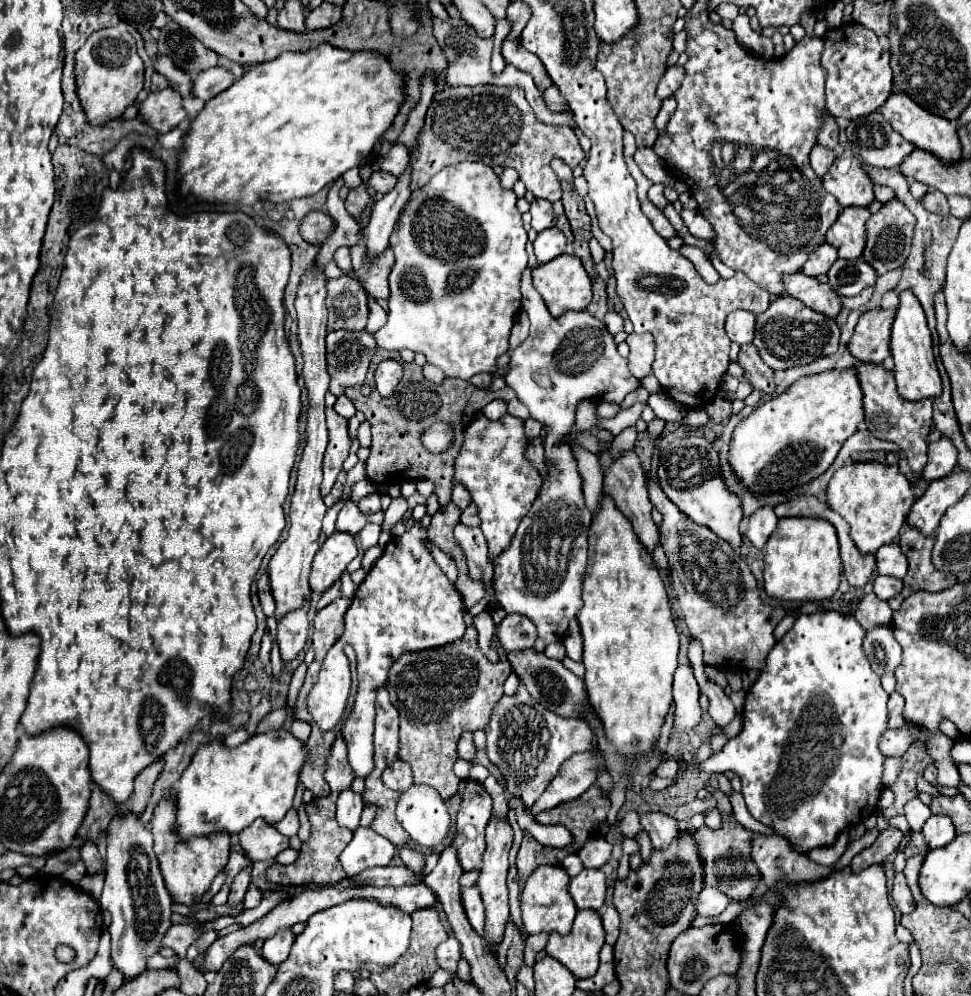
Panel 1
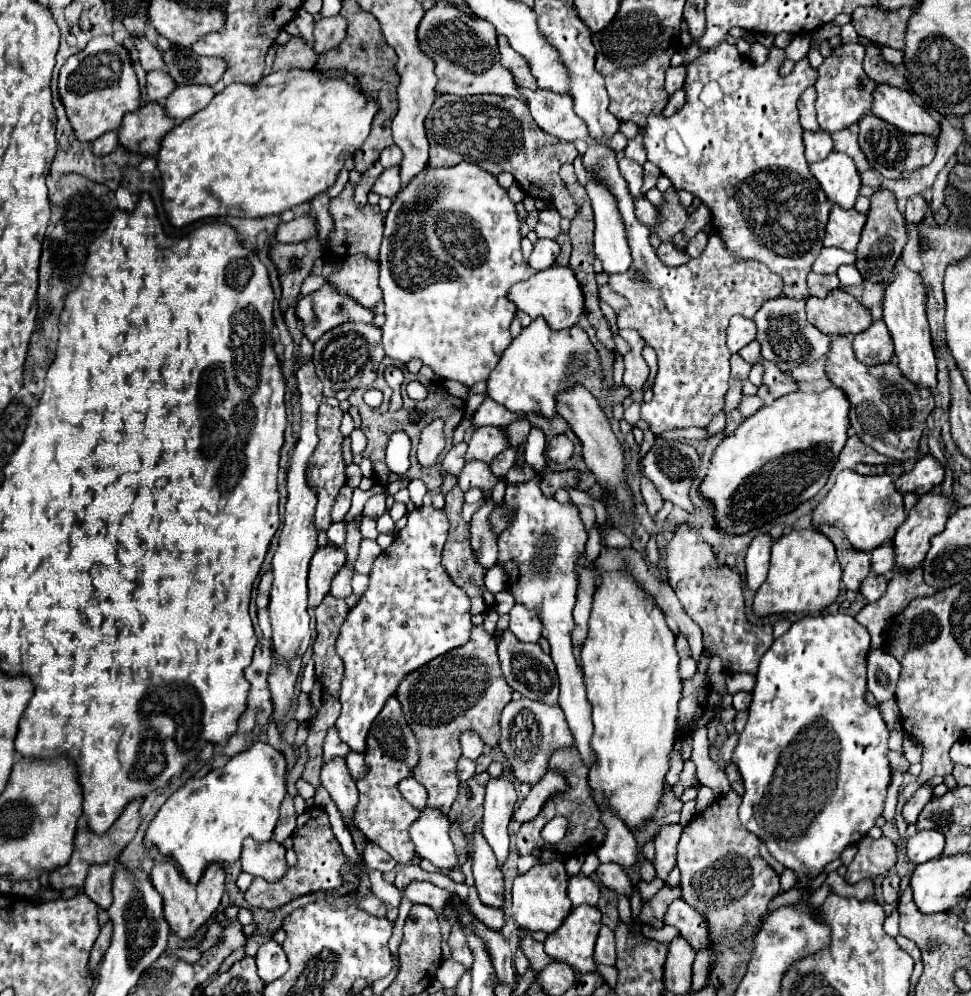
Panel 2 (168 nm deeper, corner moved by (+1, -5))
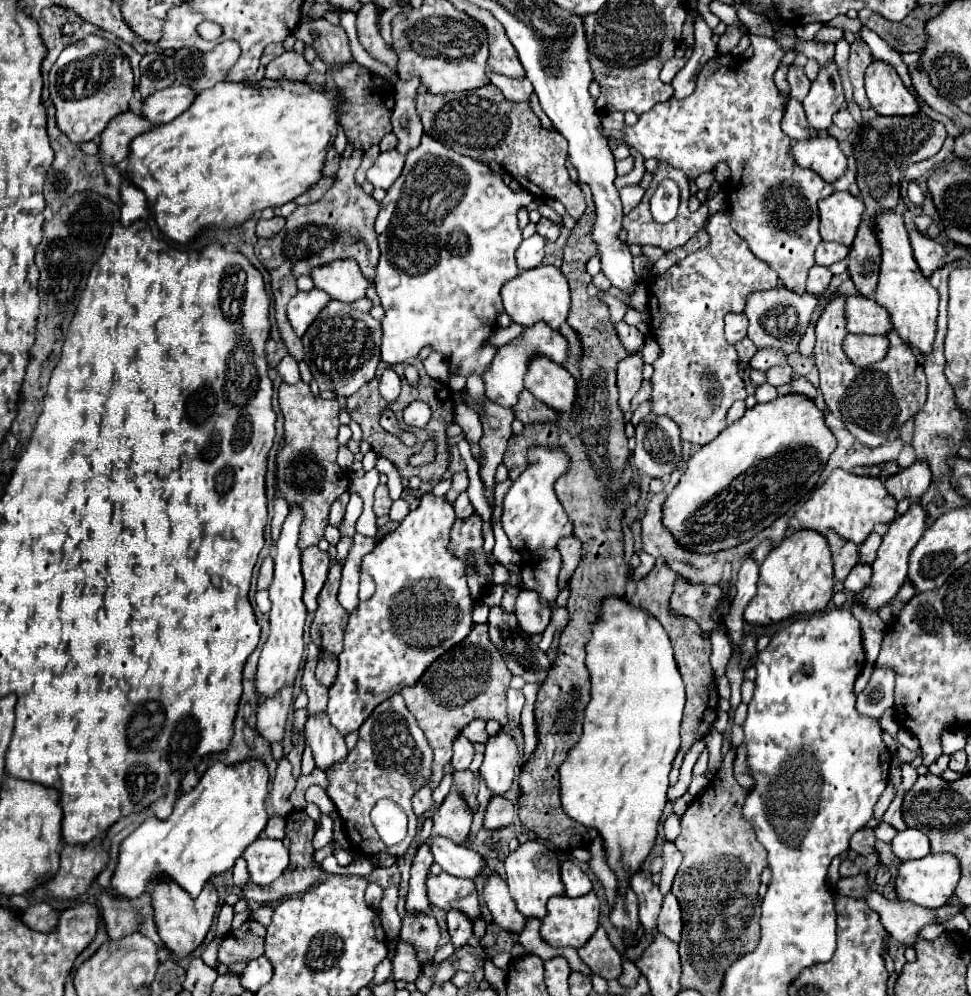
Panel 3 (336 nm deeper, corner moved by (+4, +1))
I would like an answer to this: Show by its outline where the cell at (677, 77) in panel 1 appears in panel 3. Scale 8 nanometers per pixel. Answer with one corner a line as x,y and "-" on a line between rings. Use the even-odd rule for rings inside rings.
670,58
670,60
664,64
662,72
660,72
662,82
664,82
664,84
670,84
672,78
676,76
676,72
678,72
684,64
686,64
686,58

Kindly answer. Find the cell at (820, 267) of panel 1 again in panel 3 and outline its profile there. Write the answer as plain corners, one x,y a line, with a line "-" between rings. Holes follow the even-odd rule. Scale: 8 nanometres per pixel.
820,242
816,248
816,264
830,266
834,262
840,262
848,256
848,248
844,244
836,242

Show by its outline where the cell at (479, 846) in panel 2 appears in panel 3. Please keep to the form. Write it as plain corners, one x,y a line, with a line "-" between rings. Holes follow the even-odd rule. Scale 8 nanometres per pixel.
496,872
488,874
482,890
482,898
490,908
492,918
494,922
498,922
498,926
510,930
512,934
520,934
520,930
524,928
524,916
516,910
516,904
510,898
506,882

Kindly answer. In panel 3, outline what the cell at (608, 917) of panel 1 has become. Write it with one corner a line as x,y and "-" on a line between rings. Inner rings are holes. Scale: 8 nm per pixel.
602,926
594,932
594,936
588,940
588,944
584,944
578,950
578,956
582,958
584,964
590,966
590,970
594,974
600,974
606,980
618,978
622,974
620,954
608,940
608,934

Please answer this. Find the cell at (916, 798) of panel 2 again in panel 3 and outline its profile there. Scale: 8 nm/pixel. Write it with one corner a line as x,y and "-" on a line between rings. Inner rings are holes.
896,796
896,798
892,800
892,804
888,806
888,810
886,810
886,814
882,816
882,820
888,822
888,824
892,824
896,830
904,830
904,828
906,828
906,822
904,822
904,818
902,818
902,796

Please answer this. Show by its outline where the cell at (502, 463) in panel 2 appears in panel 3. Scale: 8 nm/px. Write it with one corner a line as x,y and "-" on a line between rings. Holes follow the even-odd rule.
586,208
584,216
576,222
576,226
572,228
572,234
564,246
564,264
562,264
562,274
568,278
570,290
572,290
572,310
568,314
568,324
580,334
582,344
584,344
584,356
580,360
580,370
582,370
582,378
578,382
578,398
574,402
574,412
568,414
560,414
556,424
548,424
548,430
538,430
538,424
528,424
524,428
522,434
512,436
504,454
504,464
510,470
510,478
514,480
520,474
520,460
526,458
526,452
530,446
552,446
562,450
564,454
570,456
570,468
556,480
554,490
556,496
560,500
560,504
564,506
566,514
572,518
574,524
574,536
582,540
584,544
584,562
578,566
578,570
572,574
570,578
570,588
572,594
568,598
568,610
570,610
570,622
564,628
562,636
560,636
560,650
558,656
552,664
552,670
548,672
548,680
540,686
538,690
538,698
536,698
536,710
534,716
538,720
538,746
532,754
532,758
528,760
528,764
522,768
520,774
520,800
518,800
518,816
522,826
532,832
534,836
538,836
540,840
548,840
552,842
556,848
560,850
572,850
578,846
590,846
590,842
598,836
598,832
594,828
586,828
580,822
574,822
572,818
566,816
566,812
560,806
560,774
558,774
558,766
566,760
568,752
572,746
578,744
580,736
582,736
582,712
590,700
590,678
588,678
588,670
584,666
584,646
590,638
592,626
596,622
598,616
598,608
600,602
606,596
624,596
626,592
626,582
630,580
630,564
624,562
624,534
622,534
622,526
620,526
620,518
626,512
626,508
630,504
634,504
638,500
638,488
628,484
628,486
620,486
620,474
622,474
622,466
630,456
628,450
628,438
624,434
624,414
618,406
618,386
616,386
616,364
628,356
628,352
622,348
616,332
614,332
614,324
610,322
610,314
608,314
608,306
596,296
590,298
586,294
586,286
592,282
592,276
586,272
586,262
596,254
596,246
592,246
592,226
594,226
594,218
596,212
594,208

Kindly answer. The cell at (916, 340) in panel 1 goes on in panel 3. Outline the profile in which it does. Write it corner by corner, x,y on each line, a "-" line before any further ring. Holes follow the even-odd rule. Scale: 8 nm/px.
884,212
876,218
876,236
882,246
880,278
876,288
876,304
884,306
890,314
892,330
918,354
926,356
932,352
936,336
936,314
938,314
938,290
928,282
922,270
916,266
912,256
908,230
898,212

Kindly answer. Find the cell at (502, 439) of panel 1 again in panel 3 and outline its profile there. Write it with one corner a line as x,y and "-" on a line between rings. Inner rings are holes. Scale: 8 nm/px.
458,404
456,412
454,412
454,420
466,432
466,440
468,442
480,442
484,430
482,430
482,422
480,422
480,416
476,414
476,410
472,410
466,404

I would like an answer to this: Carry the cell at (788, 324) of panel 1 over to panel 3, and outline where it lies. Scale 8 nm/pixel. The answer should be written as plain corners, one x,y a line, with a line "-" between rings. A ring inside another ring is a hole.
772,288
764,292
752,292
748,296
748,304
744,314
750,320
748,326
748,338
758,348
774,348
784,354
792,354
798,350
798,342
804,336
804,330
808,326
808,318
812,316
812,310
816,308
818,300
814,294
796,294
788,288

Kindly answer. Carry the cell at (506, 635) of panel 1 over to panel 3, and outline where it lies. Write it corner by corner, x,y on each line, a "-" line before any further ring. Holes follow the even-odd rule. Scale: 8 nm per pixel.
520,590
516,598
516,618
518,626
526,634
542,634
550,622
550,608
542,608
534,590

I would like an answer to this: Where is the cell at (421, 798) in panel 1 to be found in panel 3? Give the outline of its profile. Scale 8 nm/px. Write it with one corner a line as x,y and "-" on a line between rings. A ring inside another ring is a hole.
430,836
428,846
434,856
434,862
438,862
444,872
470,880
478,876
482,868
482,858
478,852
458,846
446,836

